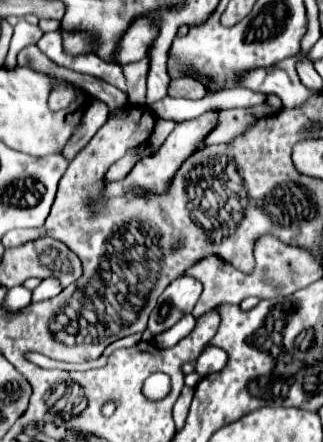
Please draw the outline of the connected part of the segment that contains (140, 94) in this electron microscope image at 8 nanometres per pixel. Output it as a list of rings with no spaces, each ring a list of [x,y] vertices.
[[[142,58],[140,62],[132,62],[124,66],[124,74],[128,80],[128,104],[144,104],[148,66],[150,66],[150,58]]]

